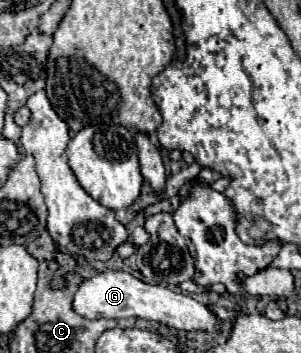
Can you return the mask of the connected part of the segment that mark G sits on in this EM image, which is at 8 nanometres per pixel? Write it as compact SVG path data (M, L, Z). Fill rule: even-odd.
M106 271L86 279L74 295L74 311L86 319L142 317L160 321L180 331L222 331L222 323L204 303L198 303L190 295L170 291L162 285L148 285L126 271Z

